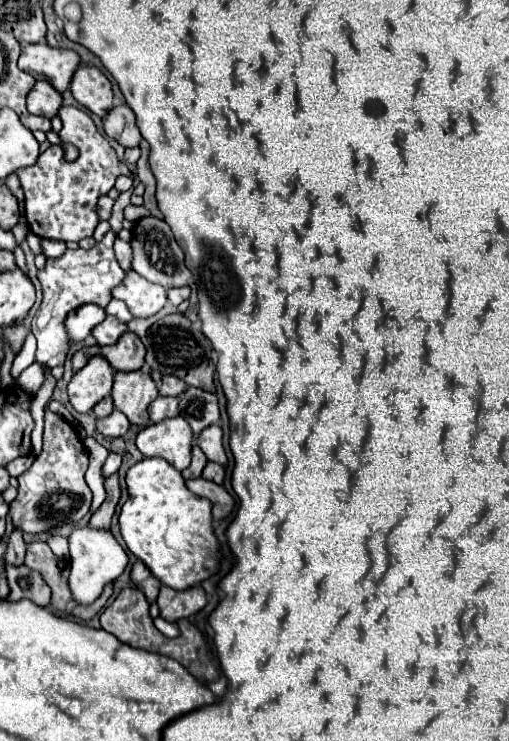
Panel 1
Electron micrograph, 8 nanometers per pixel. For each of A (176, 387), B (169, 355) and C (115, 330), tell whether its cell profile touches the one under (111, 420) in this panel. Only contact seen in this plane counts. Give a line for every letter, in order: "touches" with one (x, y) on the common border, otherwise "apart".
A: apart
B: apart
C: apart

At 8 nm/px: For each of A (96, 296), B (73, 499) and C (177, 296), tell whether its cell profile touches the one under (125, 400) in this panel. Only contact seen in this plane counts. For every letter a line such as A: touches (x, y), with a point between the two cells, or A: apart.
A: apart
B: apart
C: apart

